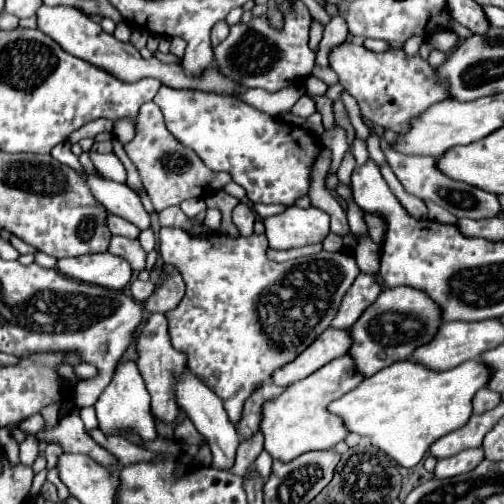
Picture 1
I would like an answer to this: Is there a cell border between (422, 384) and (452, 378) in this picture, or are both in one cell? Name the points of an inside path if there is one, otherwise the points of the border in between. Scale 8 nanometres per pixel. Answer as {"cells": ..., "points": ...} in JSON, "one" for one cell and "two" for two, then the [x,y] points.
{"cells":"one","points":[[435,383]]}

